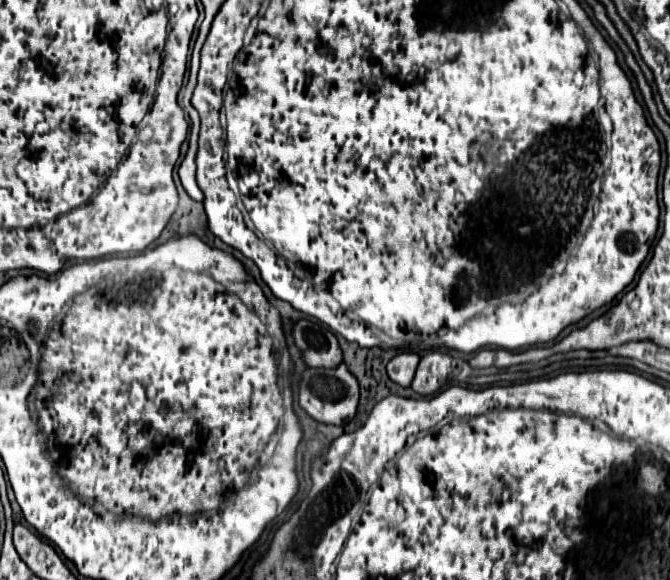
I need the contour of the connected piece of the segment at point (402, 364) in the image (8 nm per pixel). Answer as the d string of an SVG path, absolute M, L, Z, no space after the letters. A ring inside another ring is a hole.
M403 352L399 356L395 356L389 364L387 364L387 374L389 378L399 384L399 386L411 386L415 370L419 364L419 356L413 352Z

